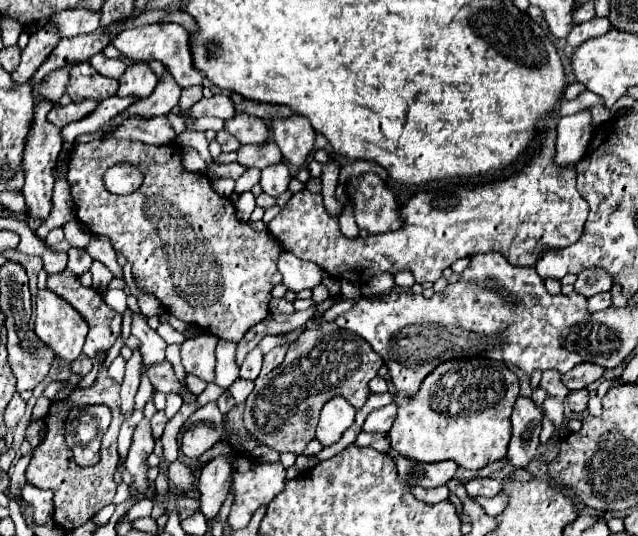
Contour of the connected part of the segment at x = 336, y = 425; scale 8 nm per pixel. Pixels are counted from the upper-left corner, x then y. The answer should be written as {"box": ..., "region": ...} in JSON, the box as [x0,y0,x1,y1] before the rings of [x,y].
{"box":[315,396,355,448],"region":[[[335,396],[321,410],[319,424],[315,430],[315,440],[319,440],[323,448],[339,442],[339,438],[353,424],[353,420],[355,420],[355,408],[349,402],[345,402],[341,396]]]}

